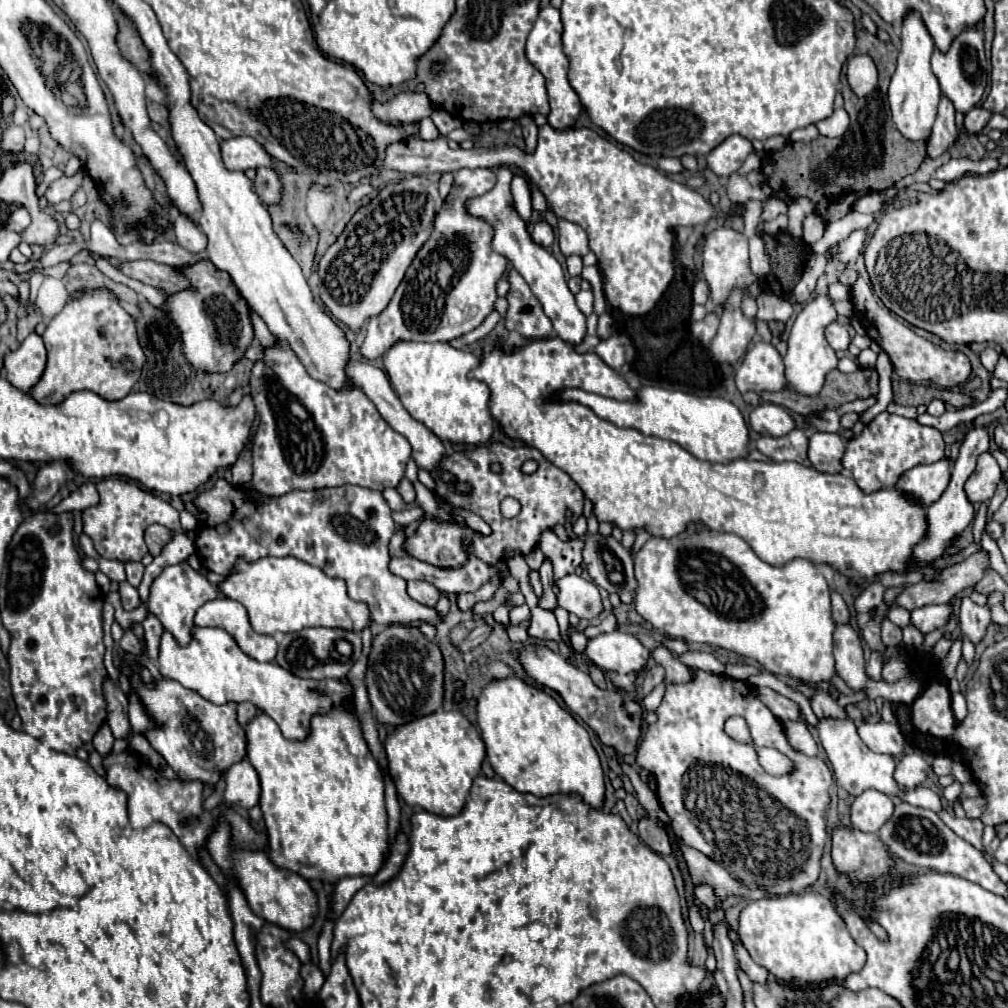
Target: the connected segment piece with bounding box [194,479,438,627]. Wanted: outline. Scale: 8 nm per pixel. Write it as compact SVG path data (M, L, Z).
M218 479L210 491L196 497L196 505L208 513L208 521L200 525L194 545L202 565L218 575L228 575L238 557L256 561L266 555L292 555L322 569L328 577L342 579L350 599L366 603L370 617L378 627L390 623L414 623L418 619L432 625L438 623L436 611L410 599L406 581L392 575L388 569L388 543L396 525L380 491L344 485L334 489L292 491L266 503L250 499L246 489Z

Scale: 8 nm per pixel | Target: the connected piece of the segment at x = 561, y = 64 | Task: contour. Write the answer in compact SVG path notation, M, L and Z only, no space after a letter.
M546 7L540 11L538 21L534 25L534 29L528 35L528 43L526 43L526 57L528 61L544 75L546 79L546 91L548 91L548 103L550 103L550 113L548 113L548 123L554 129L568 129L572 127L580 113L584 111L580 97L576 95L576 91L570 87L568 83L568 67L570 67L570 59L566 57L564 49L562 49L562 23L560 23L560 11L554 7Z

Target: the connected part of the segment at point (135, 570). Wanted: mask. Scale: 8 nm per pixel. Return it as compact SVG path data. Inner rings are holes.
M128 561L126 563L126 581L132 585L132 587L138 587L140 581L142 581L142 573L144 573L144 565L138 561Z

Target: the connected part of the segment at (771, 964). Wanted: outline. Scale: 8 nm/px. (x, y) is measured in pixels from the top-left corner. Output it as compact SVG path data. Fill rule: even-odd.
M812 891L750 901L742 909L738 935L750 957L784 983L844 981L850 973L858 973L866 961L864 949L846 931L846 923L842 923L832 901Z

